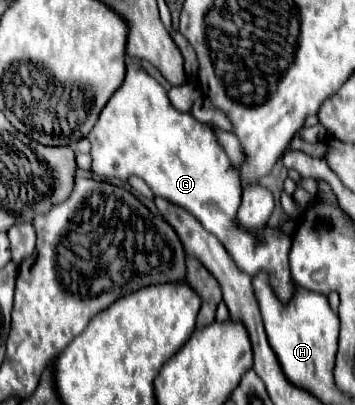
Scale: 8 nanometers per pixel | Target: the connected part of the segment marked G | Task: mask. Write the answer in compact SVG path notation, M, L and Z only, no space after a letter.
M127 64L127 76L123 86L111 96L87 138L91 142L91 172L103 178L114 178L112 180L116 184L127 183L131 176L145 180L145 184L153 190L155 196L165 198L175 206L191 212L191 216L195 216L207 232L215 234L241 272L249 274L251 278L259 272L265 272L269 276L269 286L273 288L277 300L283 300L283 304L287 304L295 296L297 284L293 282L289 272L289 236L283 234L279 228L271 228L267 224L259 230L241 230L235 226L235 216L241 204L243 190L237 166L233 166L233 162L221 148L211 126L197 122L189 112L177 112L171 106L163 86L155 78L151 78L143 68Z

